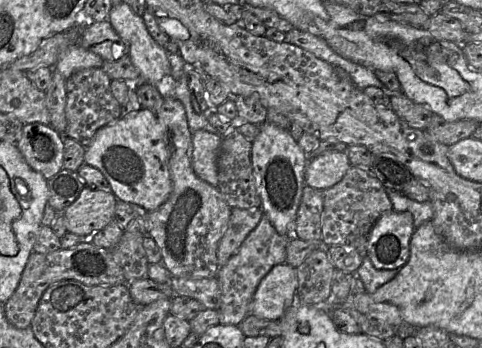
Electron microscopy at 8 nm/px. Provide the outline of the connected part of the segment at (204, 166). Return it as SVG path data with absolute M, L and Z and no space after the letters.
M204 130L192 134L192 167L195 174L212 186L218 185L218 156L222 136Z

